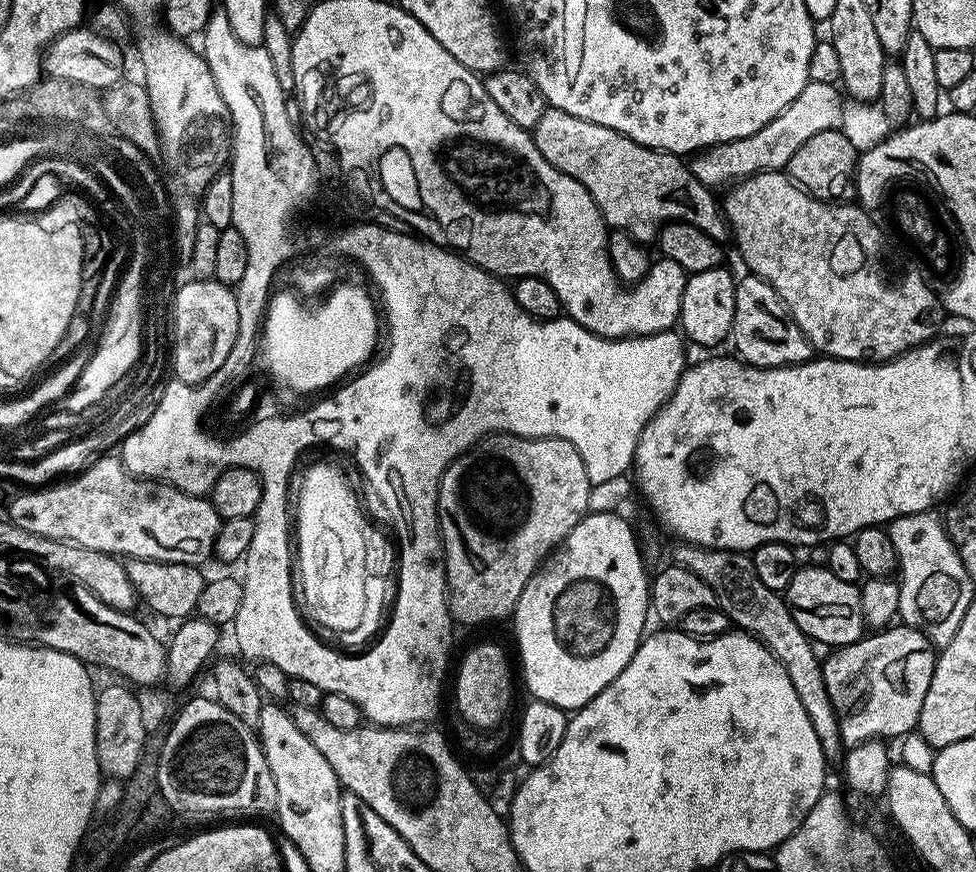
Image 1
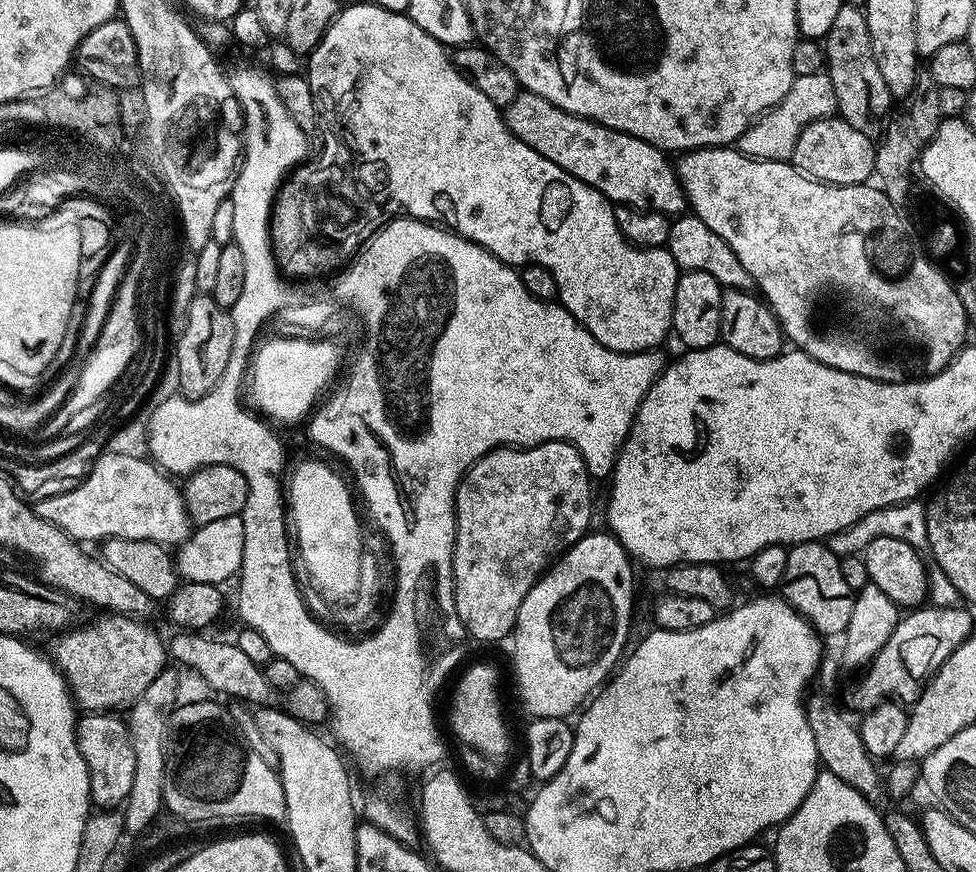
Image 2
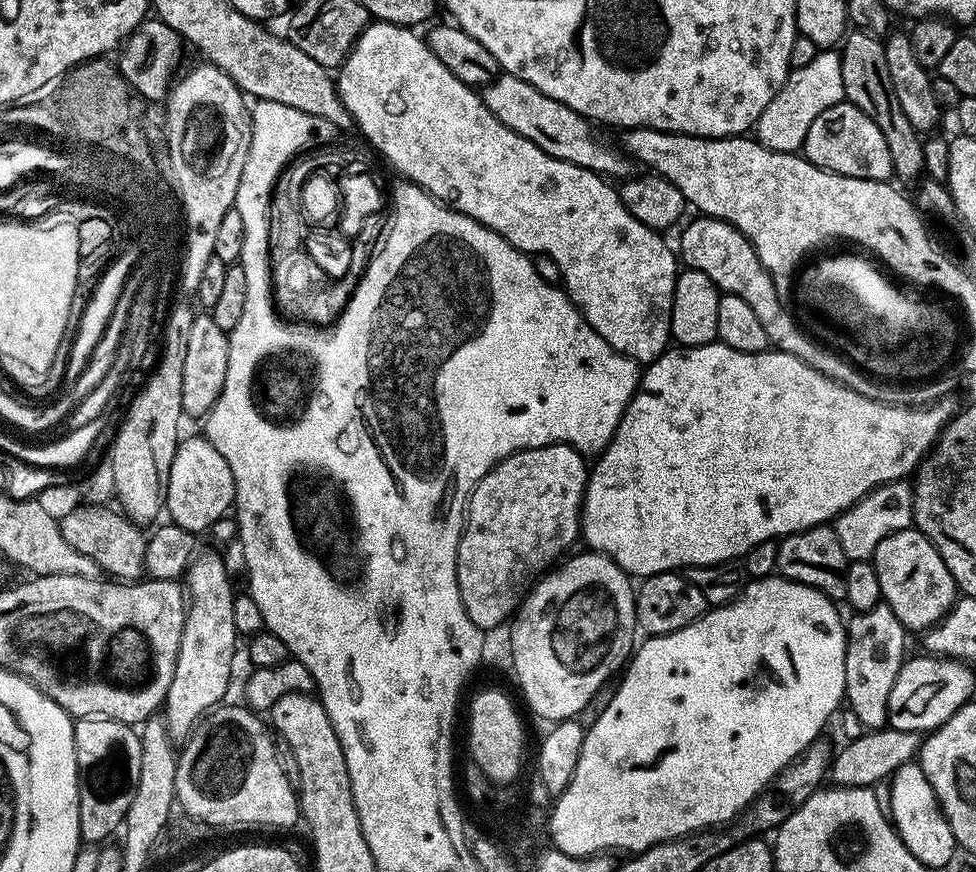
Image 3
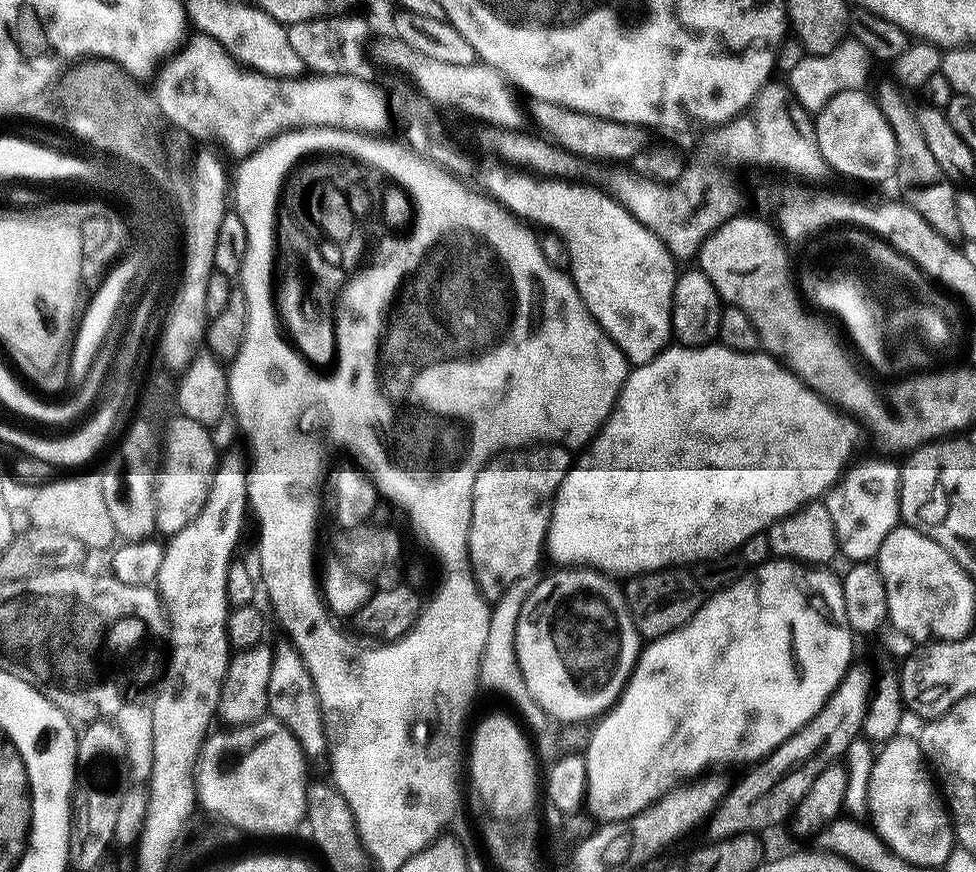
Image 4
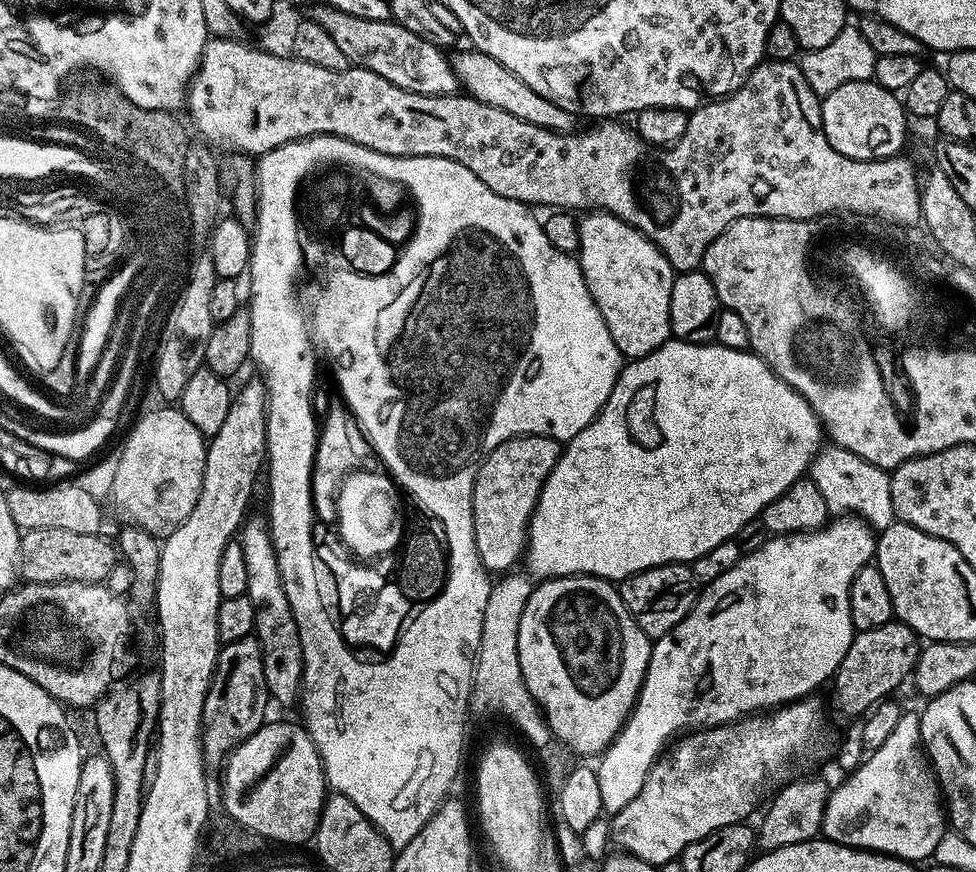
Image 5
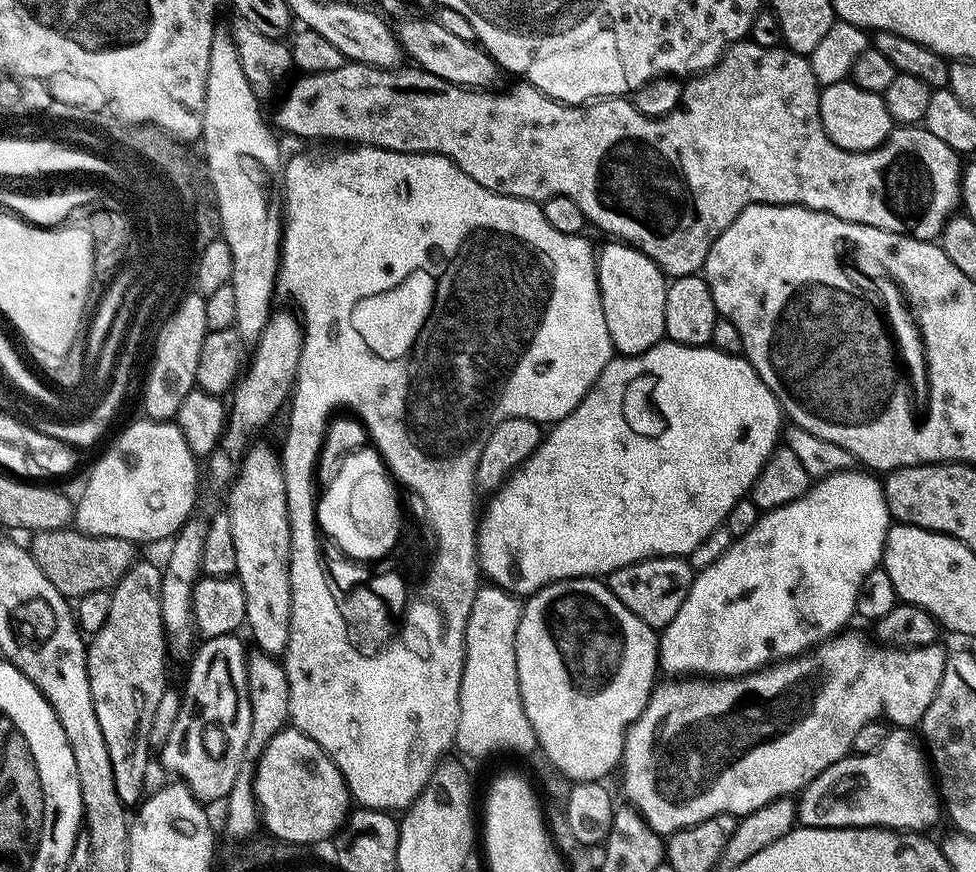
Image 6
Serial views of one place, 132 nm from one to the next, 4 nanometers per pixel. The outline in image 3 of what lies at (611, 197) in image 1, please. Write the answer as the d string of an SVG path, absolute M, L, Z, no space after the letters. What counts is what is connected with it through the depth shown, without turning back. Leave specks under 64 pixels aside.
M501 74L483 89L482 99L490 114L498 118L498 122L502 122L522 138L534 142L538 150L562 162L582 166L605 178L613 178L612 176L628 178L633 175L633 161L619 147L611 148L606 141L599 140L592 133L593 125L585 117L570 110L570 106L542 94L542 90L530 86L530 82L517 76Z

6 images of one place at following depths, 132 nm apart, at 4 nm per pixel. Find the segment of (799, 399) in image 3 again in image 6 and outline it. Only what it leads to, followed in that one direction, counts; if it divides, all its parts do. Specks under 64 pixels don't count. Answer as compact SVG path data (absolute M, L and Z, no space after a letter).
M661 342L637 356L617 355L602 370L591 390L578 402L578 406L566 418L557 420L547 429L540 445L525 464L521 464L495 492L488 505L483 505L476 530L476 549L480 570L493 585L517 598L527 598L533 592L541 592L547 584L560 580L604 578L616 568L630 566L639 560L654 556L678 556L687 558L715 528L727 521L730 510L751 493L758 474L774 454L782 440L782 409L776 395L762 382L754 366L743 355L731 356L711 346L691 348L685 344Z

